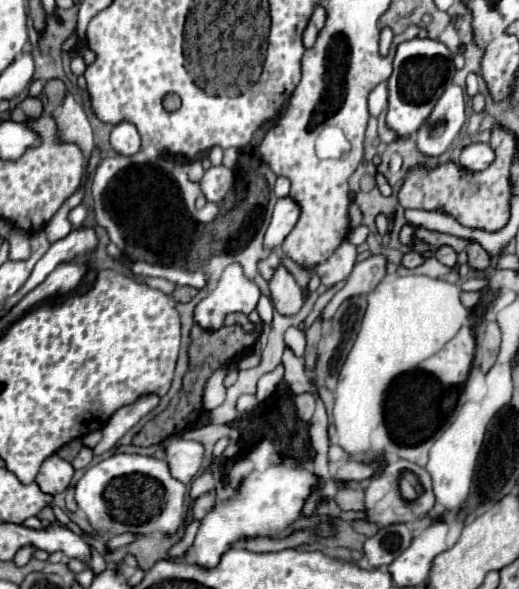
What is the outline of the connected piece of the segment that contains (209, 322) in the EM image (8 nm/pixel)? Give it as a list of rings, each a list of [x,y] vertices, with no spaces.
[[[232,263],[222,273],[218,287],[198,303],[194,319],[202,329],[214,331],[222,327],[222,321],[228,313],[242,311],[244,315],[250,315],[256,309],[259,299],[258,285],[246,279],[238,263]]]

